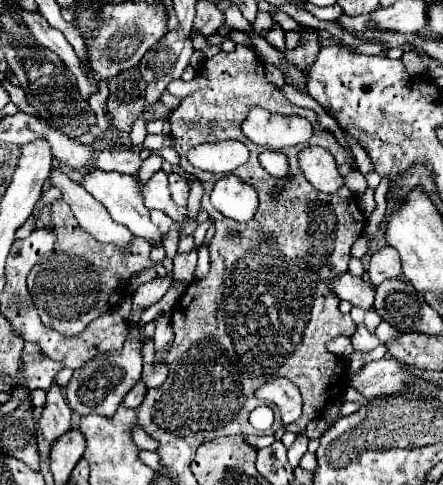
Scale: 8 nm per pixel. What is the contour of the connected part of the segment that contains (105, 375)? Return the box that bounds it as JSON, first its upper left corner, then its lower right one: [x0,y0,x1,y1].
[67,322,141,416]

